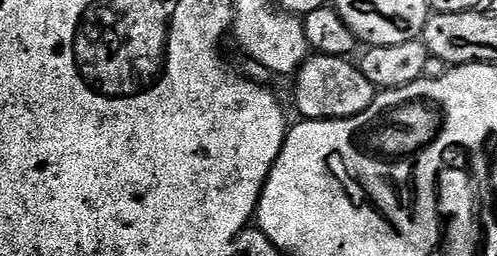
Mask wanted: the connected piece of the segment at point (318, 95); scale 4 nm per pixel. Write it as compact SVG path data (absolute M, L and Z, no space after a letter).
M309 56L300 68L300 72L294 77L294 81L296 81L296 105L300 108L299 116L301 118L310 121L327 121L334 117L353 117L366 111L366 107L370 107L370 103L376 98L378 89L372 85L369 79L366 79L362 69L355 64L352 66L352 63L351 60L342 57Z

